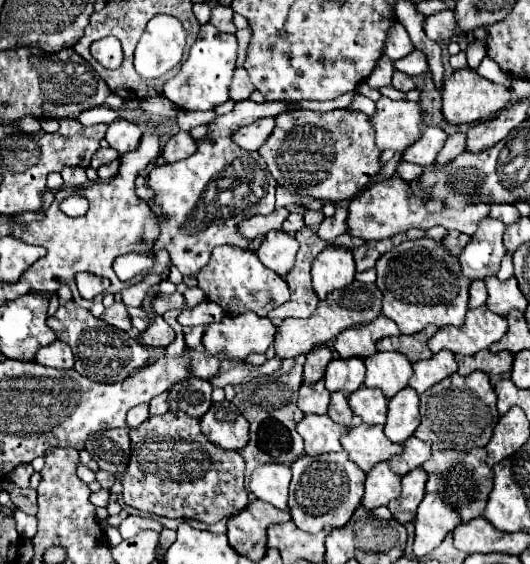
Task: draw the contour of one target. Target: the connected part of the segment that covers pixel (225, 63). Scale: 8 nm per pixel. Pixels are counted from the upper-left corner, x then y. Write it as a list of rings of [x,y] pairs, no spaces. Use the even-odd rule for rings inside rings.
[[[201,25],[199,37],[191,47],[187,63],[181,71],[163,85],[163,95],[185,111],[207,111],[223,105],[229,99],[229,85],[237,61],[237,37],[233,33],[219,33],[213,25]]]

